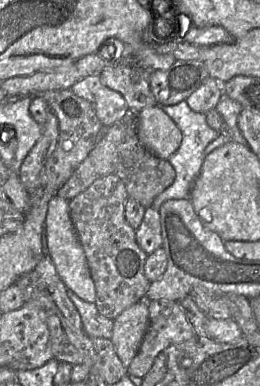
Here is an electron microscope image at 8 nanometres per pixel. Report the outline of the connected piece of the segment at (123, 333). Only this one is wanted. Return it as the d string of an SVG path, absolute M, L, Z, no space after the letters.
M139 301L125 309L113 320L111 341L116 353L128 369L149 326L147 301Z

